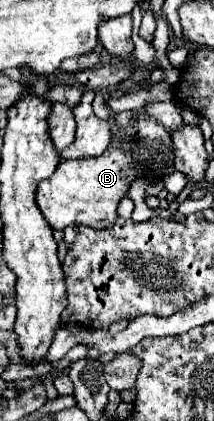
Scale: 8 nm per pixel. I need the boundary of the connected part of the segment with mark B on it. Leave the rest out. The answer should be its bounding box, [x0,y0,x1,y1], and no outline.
[36,147,152,229]

